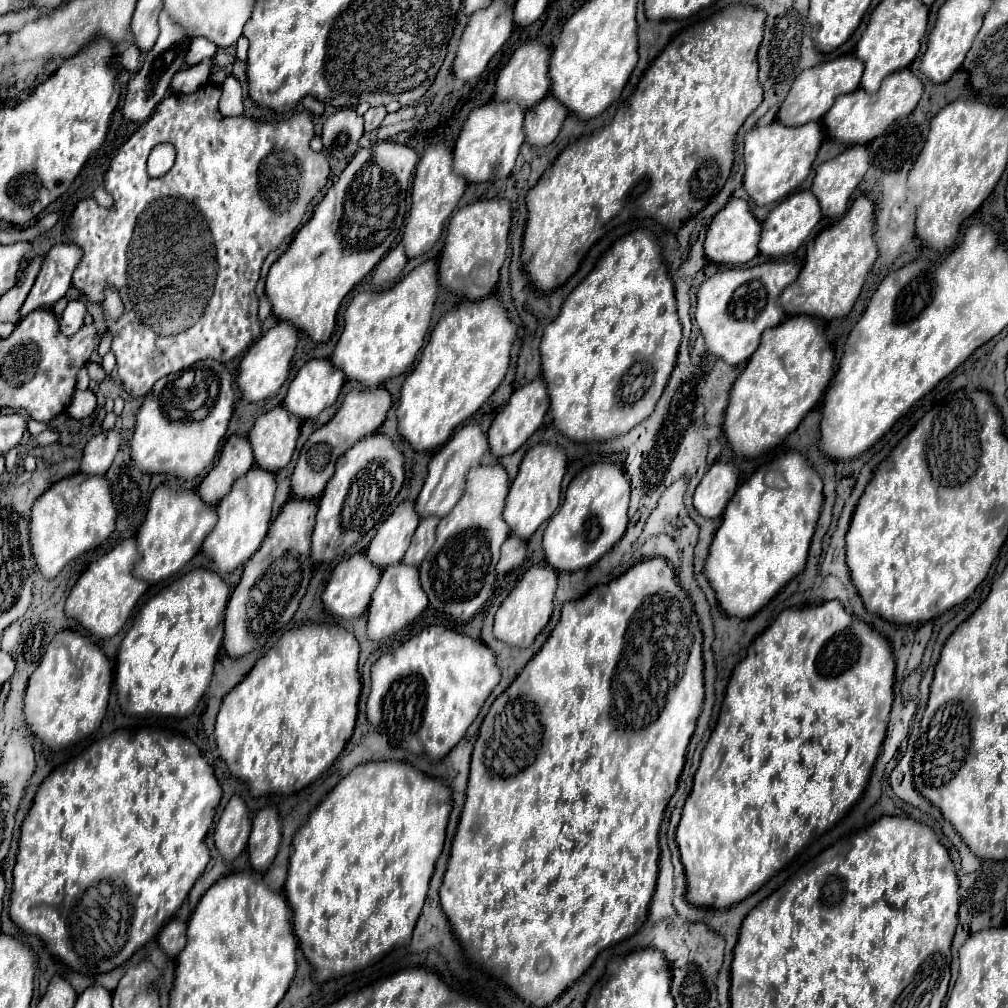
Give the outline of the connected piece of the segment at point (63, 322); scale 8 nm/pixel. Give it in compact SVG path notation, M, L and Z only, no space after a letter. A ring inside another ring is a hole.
M70 300L68 306L64 308L64 314L60 316L60 332L64 336L74 336L82 324L84 324L84 316L86 316L86 306L80 300Z

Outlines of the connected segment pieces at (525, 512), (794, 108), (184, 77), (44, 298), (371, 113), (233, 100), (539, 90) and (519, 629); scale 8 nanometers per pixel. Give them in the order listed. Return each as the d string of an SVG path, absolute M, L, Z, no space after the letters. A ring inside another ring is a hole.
M536 444L532 446L518 470L516 480L510 486L510 494L506 498L504 518L510 526L510 532L518 538L528 540L542 522L546 522L560 506L560 484L566 472L566 456L560 448L552 444Z
M840 56L836 60L830 60L830 62L824 62L824 64L818 64L814 68L804 70L794 80L786 100L782 102L782 106L778 110L778 120L784 126L802 126L806 122L820 120L830 110L836 96L854 92L860 86L862 72L864 72L864 64L854 56Z
M208 58L208 62L200 62L200 66L190 66L186 70L180 70L172 80L172 90L180 94L196 92L202 84L208 82L212 66L214 66L214 60Z
M62 242L52 246L52 250L46 254L40 274L20 310L22 316L36 308L52 308L54 302L58 302L72 284L72 272L76 264L82 258L82 250L76 244Z
M380 106L380 108L370 108L370 110L364 114L364 128L366 128L366 132L376 130L376 128L382 124L382 120L384 120L386 114L388 114L388 112L386 112L384 106Z
M226 76L222 84L219 110L224 117L243 115L245 112L242 87L234 76Z
M526 42L522 44L508 60L508 64L500 70L498 80L496 80L496 92L494 100L496 102L520 102L528 110L528 106L536 106L540 98L544 98L550 90L550 80L548 80L548 62L550 62L550 50L538 42Z
M532 566L526 570L522 580L516 584L516 588L508 594L508 598L502 602L502 606L496 612L494 620L494 634L500 642L508 646L520 646L528 648L536 636L542 632L542 628L548 624L552 614L552 598L556 592L556 570L548 566Z

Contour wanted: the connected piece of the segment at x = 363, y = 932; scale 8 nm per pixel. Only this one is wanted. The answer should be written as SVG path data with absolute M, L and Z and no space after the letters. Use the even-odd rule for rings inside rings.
M368 762L344 776L298 828L284 894L292 908L294 934L314 968L314 982L364 970L372 958L394 946L410 944L434 864L444 846L450 810L452 794L442 780L424 776L406 762Z

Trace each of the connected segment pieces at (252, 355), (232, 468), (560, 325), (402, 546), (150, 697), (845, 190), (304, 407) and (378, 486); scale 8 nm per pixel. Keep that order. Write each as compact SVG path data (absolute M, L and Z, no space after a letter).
M278 322L274 328L270 328L262 338L258 338L248 348L248 352L240 360L238 380L236 380L238 388L240 388L240 394L242 394L242 400L260 402L264 398L274 396L280 390L280 386L288 378L290 360L292 360L296 344L298 344L298 330L290 322Z
M230 436L220 452L216 466L198 486L198 494L206 504L218 504L232 488L236 478L244 476L254 466L254 454L248 438Z
M646 230L620 238L570 292L558 318L544 328L540 344L542 376L548 384L554 428L576 442L606 442L628 434L654 412L674 370L680 340L682 324L676 312L674 282L668 276L658 242Z
M402 502L378 528L366 550L366 558L380 568L398 564L410 546L418 522L420 518L414 510L414 502Z
M196 568L182 578L174 580L154 598L150 598L136 614L132 628L124 636L118 650L118 664L115 668L114 683L118 690L118 702L124 714L170 714L170 716L190 716L206 692L216 654L222 644L224 630L224 610L228 604L230 588L222 582L216 572Z
M852 146L832 160L818 166L812 194L818 198L822 214L838 218L846 212L848 202L870 166L870 156L864 146Z
M310 360L290 382L284 406L302 420L316 418L324 408L336 402L342 384L344 374L336 370L330 360Z
M370 434L356 442L338 462L332 480L326 484L318 504L316 526L312 534L312 560L332 562L338 554L352 548L366 532L370 532L386 508L396 498L404 482L404 456L384 434Z

